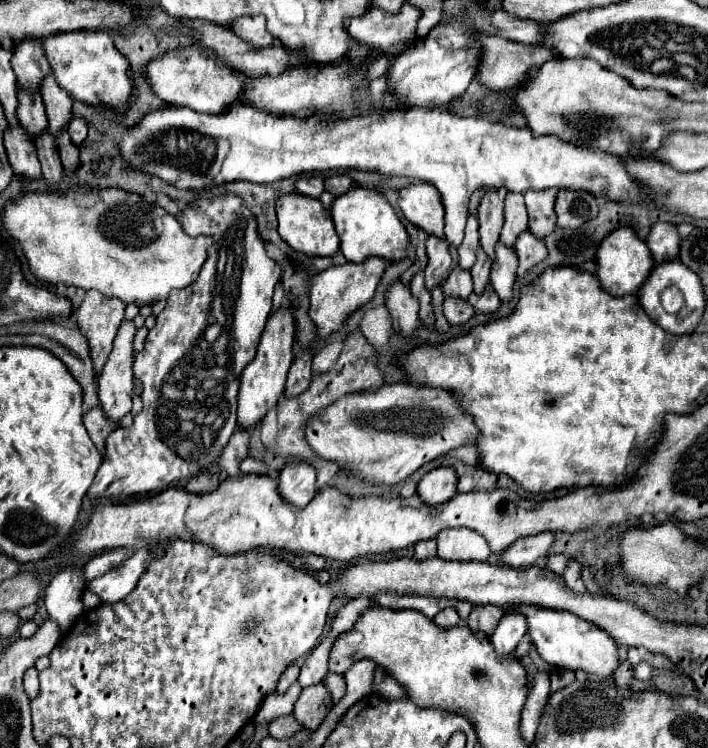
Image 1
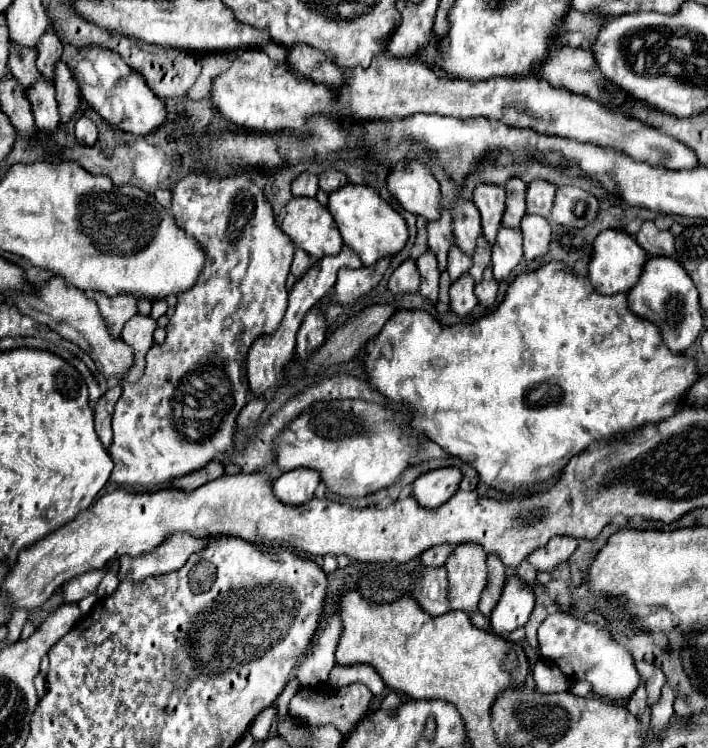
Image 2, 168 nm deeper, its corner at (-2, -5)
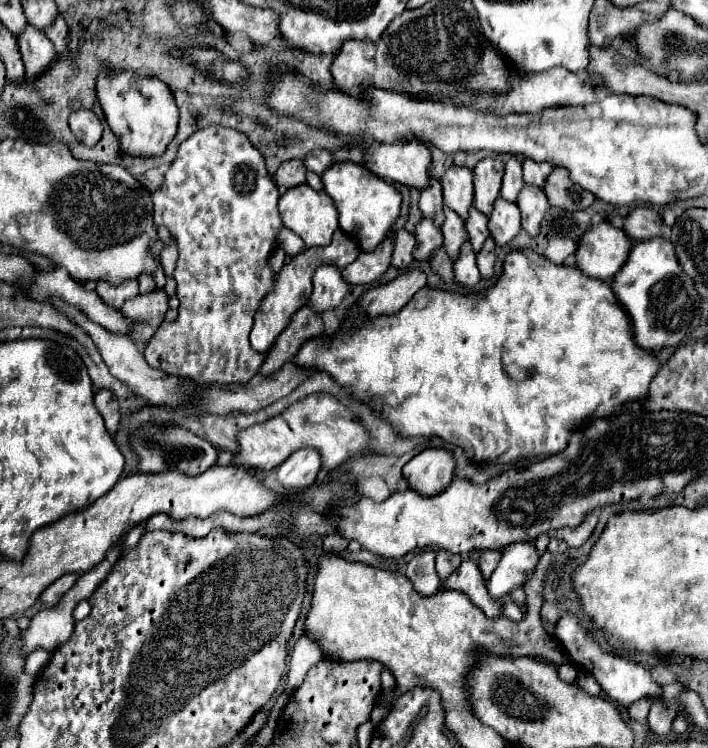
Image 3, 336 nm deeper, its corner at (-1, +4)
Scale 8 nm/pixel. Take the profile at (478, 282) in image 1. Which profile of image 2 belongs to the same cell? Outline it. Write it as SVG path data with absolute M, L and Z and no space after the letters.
M481 236L477 240L477 250L475 250L475 256L473 256L473 268L469 270L469 276L475 278L475 284L481 282L483 278L483 270L491 266L491 246L487 244L487 240Z

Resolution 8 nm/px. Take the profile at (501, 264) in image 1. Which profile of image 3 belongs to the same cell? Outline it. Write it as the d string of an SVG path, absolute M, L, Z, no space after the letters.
M498 197L494 203L490 221L488 221L488 229L490 229L490 235L494 237L496 245L502 247L508 241L512 241L520 231L520 209L518 209L518 205Z

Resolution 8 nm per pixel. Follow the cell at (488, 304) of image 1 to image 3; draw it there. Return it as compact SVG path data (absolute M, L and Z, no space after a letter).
M488 237L482 249L478 251L478 269L482 277L492 277L494 273L494 249L496 249L496 243L492 241L492 237Z

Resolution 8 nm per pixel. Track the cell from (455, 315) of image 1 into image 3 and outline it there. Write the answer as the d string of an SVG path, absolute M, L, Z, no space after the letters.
M464 241L460 247L460 255L454 261L454 279L466 287L474 287L480 279L480 271L476 267L476 253L472 251L470 241Z

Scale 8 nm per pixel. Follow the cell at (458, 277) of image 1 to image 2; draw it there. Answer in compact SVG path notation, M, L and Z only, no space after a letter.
M453 246L451 252L449 252L449 266L447 266L447 272L451 276L451 282L455 282L463 274L467 274L471 266L473 266L471 258L465 252L461 252L457 246Z

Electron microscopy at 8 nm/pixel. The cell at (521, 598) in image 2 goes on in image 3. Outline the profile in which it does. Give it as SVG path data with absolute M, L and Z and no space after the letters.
M534 541L516 543L508 545L508 549L502 549L502 559L494 569L492 577L488 579L490 597L494 599L504 597L512 589L524 585L536 563L538 563L538 551Z

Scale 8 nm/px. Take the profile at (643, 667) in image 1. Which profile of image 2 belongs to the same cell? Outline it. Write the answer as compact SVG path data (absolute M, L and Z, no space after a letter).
M669 684L661 688L659 700L651 706L651 728L653 732L661 732L669 726L669 718L673 718L673 700L675 692Z

